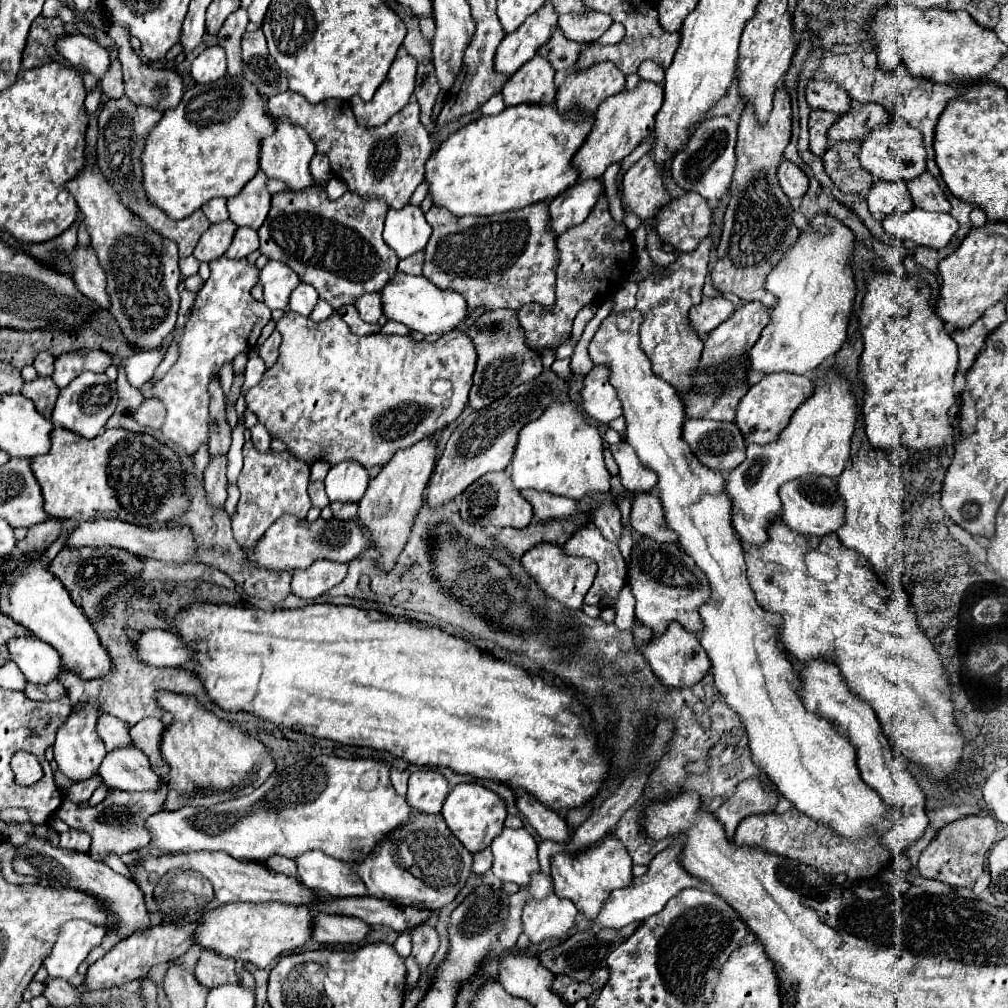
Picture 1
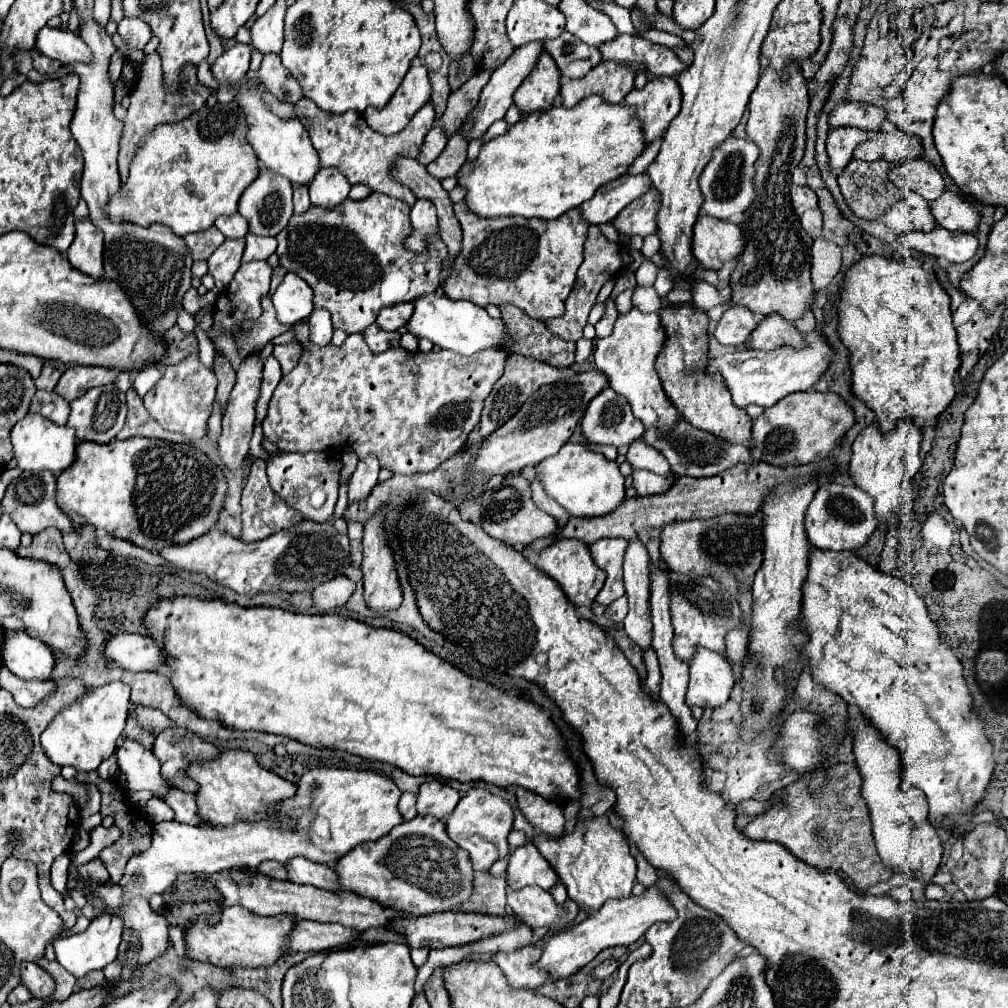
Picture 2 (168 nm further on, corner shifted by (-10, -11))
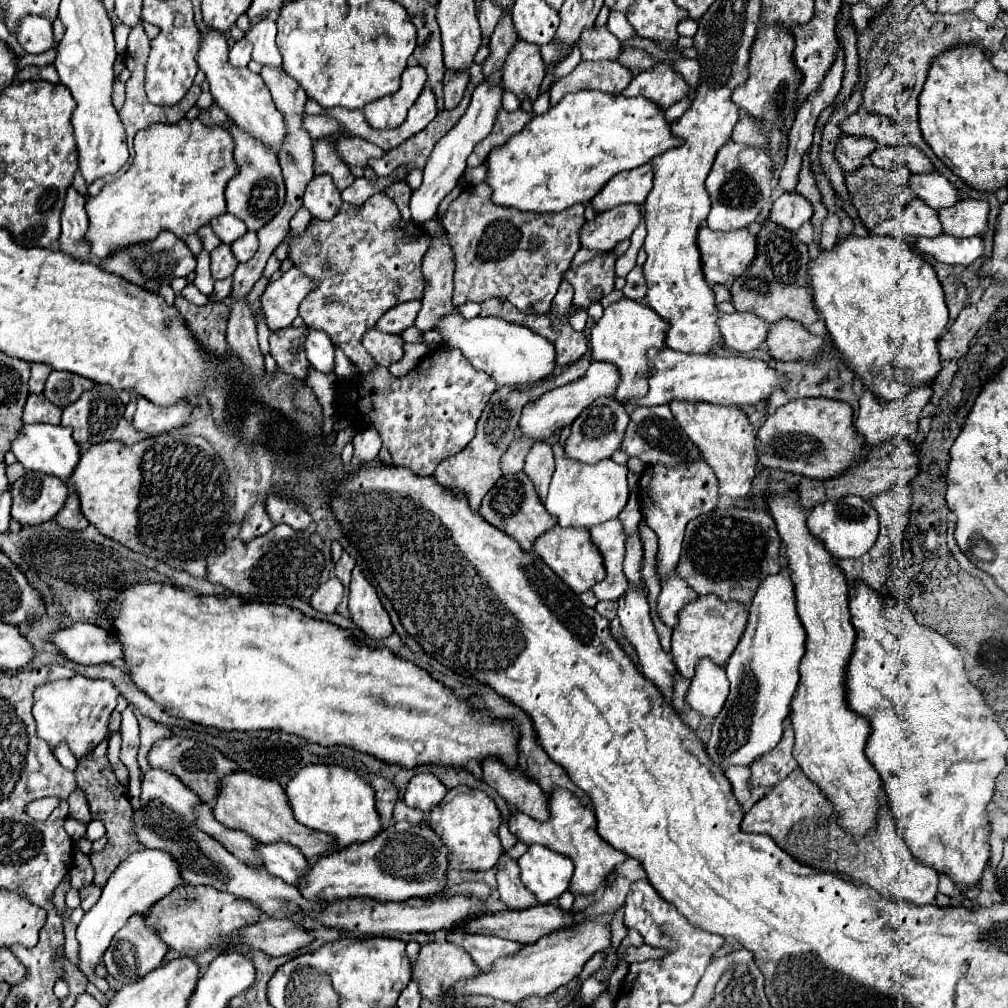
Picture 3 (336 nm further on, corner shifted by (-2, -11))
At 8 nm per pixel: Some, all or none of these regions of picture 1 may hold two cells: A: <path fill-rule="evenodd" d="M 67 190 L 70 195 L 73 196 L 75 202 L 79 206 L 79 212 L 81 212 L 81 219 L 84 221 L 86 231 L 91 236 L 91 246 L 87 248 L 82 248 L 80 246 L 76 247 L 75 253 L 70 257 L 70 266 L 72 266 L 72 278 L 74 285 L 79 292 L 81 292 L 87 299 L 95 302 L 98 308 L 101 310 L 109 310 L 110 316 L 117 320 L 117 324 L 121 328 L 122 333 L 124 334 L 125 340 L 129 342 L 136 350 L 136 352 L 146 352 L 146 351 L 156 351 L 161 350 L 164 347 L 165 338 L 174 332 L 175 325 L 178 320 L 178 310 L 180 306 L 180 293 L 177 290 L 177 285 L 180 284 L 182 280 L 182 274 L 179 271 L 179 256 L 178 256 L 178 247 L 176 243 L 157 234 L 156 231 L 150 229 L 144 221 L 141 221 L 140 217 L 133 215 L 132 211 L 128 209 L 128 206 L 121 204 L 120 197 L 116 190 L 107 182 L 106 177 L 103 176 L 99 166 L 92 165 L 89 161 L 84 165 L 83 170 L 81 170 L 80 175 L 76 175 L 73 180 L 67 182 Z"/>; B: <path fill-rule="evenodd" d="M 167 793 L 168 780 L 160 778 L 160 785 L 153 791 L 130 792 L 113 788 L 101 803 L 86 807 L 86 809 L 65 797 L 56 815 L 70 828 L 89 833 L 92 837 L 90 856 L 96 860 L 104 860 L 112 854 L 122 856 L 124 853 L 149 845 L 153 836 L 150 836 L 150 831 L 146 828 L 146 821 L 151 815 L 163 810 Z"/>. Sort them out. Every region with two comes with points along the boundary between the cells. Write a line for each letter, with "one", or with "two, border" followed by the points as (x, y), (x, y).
A: two, border (91, 245), (96, 259), (105, 273), (105, 290), (109, 298), (108, 309)
B: one

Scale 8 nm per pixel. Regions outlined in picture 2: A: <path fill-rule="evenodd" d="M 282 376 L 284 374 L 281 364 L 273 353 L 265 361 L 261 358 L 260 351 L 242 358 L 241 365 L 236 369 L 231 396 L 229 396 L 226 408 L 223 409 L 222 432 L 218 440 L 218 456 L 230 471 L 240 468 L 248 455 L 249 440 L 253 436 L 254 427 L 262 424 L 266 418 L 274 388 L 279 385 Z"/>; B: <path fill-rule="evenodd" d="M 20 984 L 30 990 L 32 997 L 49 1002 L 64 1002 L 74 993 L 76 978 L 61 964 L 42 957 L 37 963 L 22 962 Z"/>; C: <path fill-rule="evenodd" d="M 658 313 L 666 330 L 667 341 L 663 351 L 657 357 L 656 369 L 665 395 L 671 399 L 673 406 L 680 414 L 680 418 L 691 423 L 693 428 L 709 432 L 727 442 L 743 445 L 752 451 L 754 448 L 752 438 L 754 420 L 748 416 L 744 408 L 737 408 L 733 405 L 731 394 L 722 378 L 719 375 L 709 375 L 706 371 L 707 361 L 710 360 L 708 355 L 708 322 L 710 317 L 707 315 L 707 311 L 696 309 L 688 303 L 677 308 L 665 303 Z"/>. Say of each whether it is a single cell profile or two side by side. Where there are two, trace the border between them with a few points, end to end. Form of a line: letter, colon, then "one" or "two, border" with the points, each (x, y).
A: two, border (264, 361), (259, 397), (255, 407), (254, 422), (256, 424)
B: two, border (35, 963), (42, 967), (54, 981), (54, 990), (46, 1000)
C: one

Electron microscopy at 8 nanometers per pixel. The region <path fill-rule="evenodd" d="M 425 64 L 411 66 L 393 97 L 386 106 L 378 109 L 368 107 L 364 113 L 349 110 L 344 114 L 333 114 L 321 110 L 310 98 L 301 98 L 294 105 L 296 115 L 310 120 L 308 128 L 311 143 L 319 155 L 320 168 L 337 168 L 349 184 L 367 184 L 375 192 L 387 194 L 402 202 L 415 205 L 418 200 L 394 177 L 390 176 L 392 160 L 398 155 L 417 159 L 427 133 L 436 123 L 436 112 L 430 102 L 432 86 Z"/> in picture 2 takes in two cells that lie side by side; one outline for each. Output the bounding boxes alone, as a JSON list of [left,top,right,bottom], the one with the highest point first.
[[365,64,432,135],[294,98,436,205]]

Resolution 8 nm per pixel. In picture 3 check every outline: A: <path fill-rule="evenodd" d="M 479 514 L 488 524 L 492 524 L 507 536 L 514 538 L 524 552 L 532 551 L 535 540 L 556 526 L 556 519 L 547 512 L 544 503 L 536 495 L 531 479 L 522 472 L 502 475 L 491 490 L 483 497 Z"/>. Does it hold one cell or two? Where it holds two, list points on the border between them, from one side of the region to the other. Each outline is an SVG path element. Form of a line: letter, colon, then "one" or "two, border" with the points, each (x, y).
A: one

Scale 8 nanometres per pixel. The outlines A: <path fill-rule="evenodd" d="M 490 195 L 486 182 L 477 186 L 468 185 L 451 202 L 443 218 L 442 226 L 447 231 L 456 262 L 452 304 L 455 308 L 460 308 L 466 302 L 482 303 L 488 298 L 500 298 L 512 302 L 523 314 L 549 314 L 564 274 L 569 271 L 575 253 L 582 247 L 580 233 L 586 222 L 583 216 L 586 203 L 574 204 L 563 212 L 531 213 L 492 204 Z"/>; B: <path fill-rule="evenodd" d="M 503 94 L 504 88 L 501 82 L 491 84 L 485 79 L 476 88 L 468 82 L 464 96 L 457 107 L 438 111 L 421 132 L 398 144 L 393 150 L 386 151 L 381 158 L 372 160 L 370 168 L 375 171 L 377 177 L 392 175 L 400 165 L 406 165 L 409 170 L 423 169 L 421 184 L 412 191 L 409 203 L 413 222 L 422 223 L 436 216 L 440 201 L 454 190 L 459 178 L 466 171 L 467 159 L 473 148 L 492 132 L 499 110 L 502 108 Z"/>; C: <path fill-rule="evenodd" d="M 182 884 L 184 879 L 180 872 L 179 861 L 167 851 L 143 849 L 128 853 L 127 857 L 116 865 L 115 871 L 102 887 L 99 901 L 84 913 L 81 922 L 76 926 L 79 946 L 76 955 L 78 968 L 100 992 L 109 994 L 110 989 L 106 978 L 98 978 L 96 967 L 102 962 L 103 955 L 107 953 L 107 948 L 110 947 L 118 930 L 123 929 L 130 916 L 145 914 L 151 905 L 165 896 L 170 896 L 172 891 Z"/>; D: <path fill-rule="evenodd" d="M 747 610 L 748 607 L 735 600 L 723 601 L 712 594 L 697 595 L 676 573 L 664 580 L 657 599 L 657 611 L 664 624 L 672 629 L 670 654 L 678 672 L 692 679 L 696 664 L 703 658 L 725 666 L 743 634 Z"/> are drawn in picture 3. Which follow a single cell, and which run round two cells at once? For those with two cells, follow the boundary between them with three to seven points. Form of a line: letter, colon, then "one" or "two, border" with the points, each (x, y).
A: one
B: two, border (475, 88), (471, 93), (466, 110), (434, 144), (423, 169)
C: one
D: two, border (698, 595), (677, 612), (677, 621), (671, 628)

